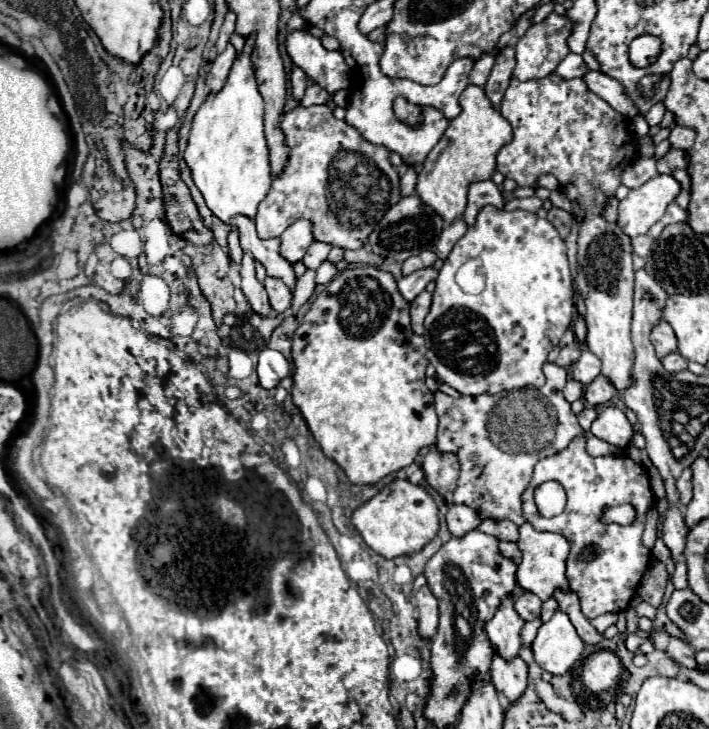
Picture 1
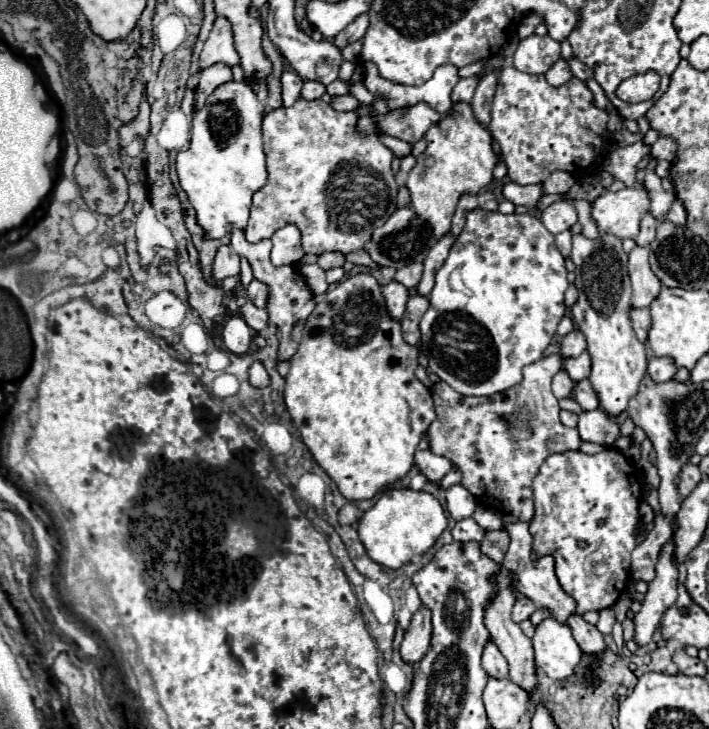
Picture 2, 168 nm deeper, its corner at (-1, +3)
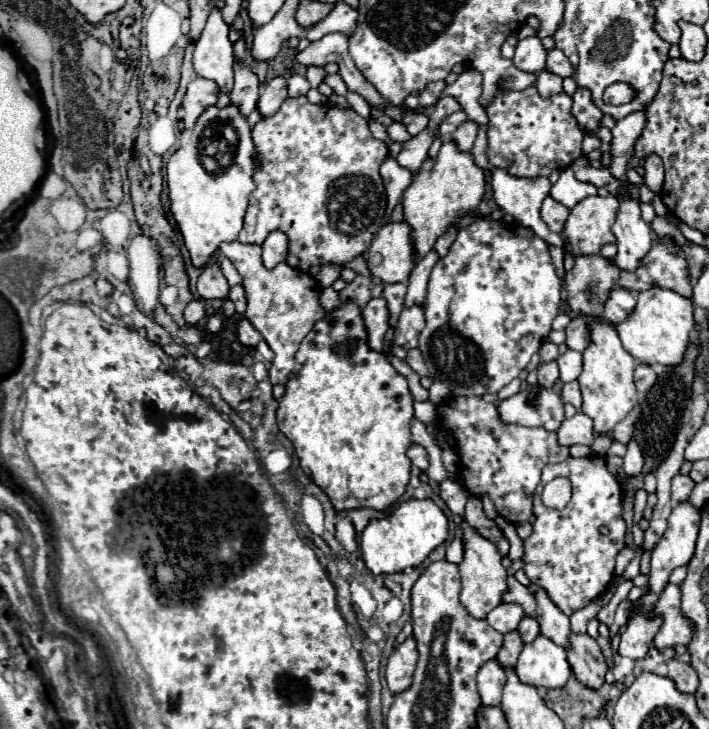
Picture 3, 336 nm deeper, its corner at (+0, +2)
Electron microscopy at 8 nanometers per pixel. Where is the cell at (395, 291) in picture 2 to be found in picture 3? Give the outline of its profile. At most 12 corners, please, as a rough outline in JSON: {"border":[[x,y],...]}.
{"border":[[383,298],[369,300],[363,314],[367,346],[383,350],[389,312]]}

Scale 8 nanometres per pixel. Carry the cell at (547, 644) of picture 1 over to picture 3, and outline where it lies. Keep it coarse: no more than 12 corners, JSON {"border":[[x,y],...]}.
{"border":[[537,636],[519,654],[523,684],[557,690],[571,676],[567,652]]}

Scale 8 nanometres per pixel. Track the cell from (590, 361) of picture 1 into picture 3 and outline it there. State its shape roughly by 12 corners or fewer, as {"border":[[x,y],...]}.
{"border":[[567,350],[557,358],[559,380],[581,374],[581,352]]}

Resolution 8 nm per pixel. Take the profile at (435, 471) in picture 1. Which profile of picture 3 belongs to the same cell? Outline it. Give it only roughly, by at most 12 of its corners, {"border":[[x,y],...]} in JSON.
{"border":[[411,444],[407,458],[423,472],[429,456],[423,446]]}

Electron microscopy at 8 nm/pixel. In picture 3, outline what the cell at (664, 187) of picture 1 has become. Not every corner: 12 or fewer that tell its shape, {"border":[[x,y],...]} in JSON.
{"border":[[615,196],[575,204],[563,228],[573,256],[615,242]]}

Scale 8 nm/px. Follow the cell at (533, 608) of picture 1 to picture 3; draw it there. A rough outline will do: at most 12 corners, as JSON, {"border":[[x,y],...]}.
{"border":[[499,604],[485,620],[499,634],[517,630],[525,612]]}

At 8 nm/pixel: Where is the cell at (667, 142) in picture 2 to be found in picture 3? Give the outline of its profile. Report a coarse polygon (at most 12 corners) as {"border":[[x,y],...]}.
{"border":[[657,156],[645,158],[645,184],[661,192],[663,166]]}

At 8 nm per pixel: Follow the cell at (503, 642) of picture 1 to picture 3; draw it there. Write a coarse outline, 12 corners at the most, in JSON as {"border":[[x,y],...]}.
{"border":[[489,660],[477,674],[483,706],[499,706],[503,668]]}

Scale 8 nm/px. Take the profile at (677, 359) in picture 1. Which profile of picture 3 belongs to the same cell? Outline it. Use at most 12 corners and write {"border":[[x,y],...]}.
{"border":[[651,366],[635,368],[635,388],[645,394],[657,382]]}

